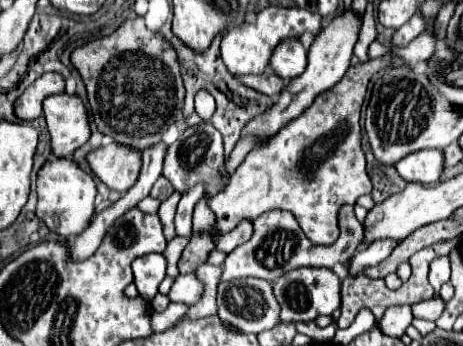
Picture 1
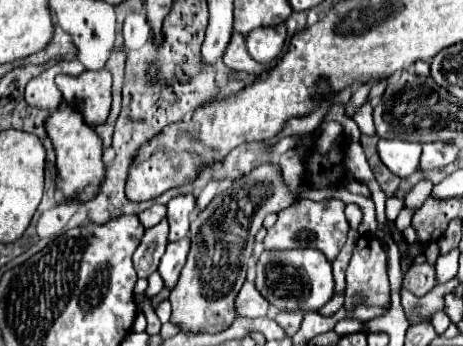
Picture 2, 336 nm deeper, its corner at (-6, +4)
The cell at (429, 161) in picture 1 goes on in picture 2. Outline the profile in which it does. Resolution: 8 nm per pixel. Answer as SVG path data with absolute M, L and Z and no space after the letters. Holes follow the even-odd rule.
M378 141L378 153L382 163L398 177L406 179L412 177L420 169L420 155L422 145L420 143L408 143L408 141Z

